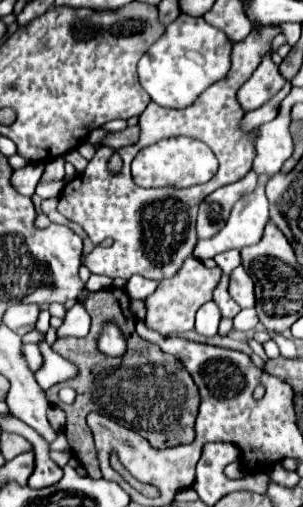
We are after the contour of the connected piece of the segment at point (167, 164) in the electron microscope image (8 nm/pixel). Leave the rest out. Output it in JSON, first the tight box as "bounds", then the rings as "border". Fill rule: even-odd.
{"bounds":[132,136,218,188],"border":[[[178,136],[140,150],[140,154],[132,162],[132,178],[138,186],[144,186],[144,188],[160,188],[160,186],[188,188],[194,184],[208,182],[218,170],[216,162],[218,160],[214,152],[204,142]]]}

